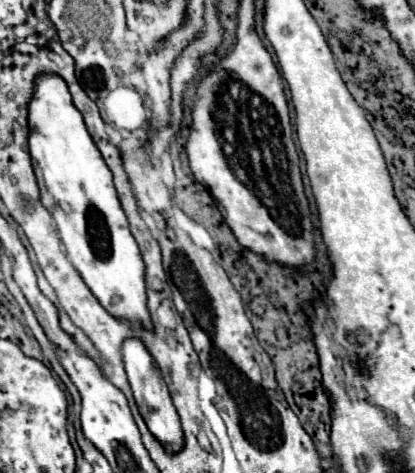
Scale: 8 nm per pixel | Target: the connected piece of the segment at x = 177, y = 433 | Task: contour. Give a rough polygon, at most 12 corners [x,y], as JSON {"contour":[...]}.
{"contour":[[136,338],[126,340],[124,366],[152,436],[178,454],[180,418],[162,374]]}

